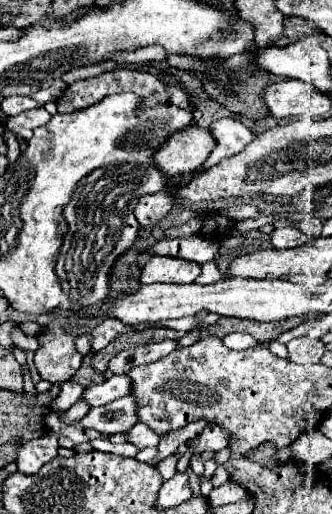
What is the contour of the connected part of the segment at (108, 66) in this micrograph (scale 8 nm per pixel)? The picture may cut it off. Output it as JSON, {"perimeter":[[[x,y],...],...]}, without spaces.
{"perimeter":[[[103,61],[103,63],[97,63],[97,65],[83,65],[83,67],[77,67],[77,69],[67,71],[67,73],[63,75],[63,81],[71,85],[71,83],[75,83],[75,81],[79,81],[79,79],[95,77],[95,75],[99,75],[99,73],[113,71],[113,69],[117,69],[117,67],[119,67],[119,63],[115,63],[115,61]]]}

